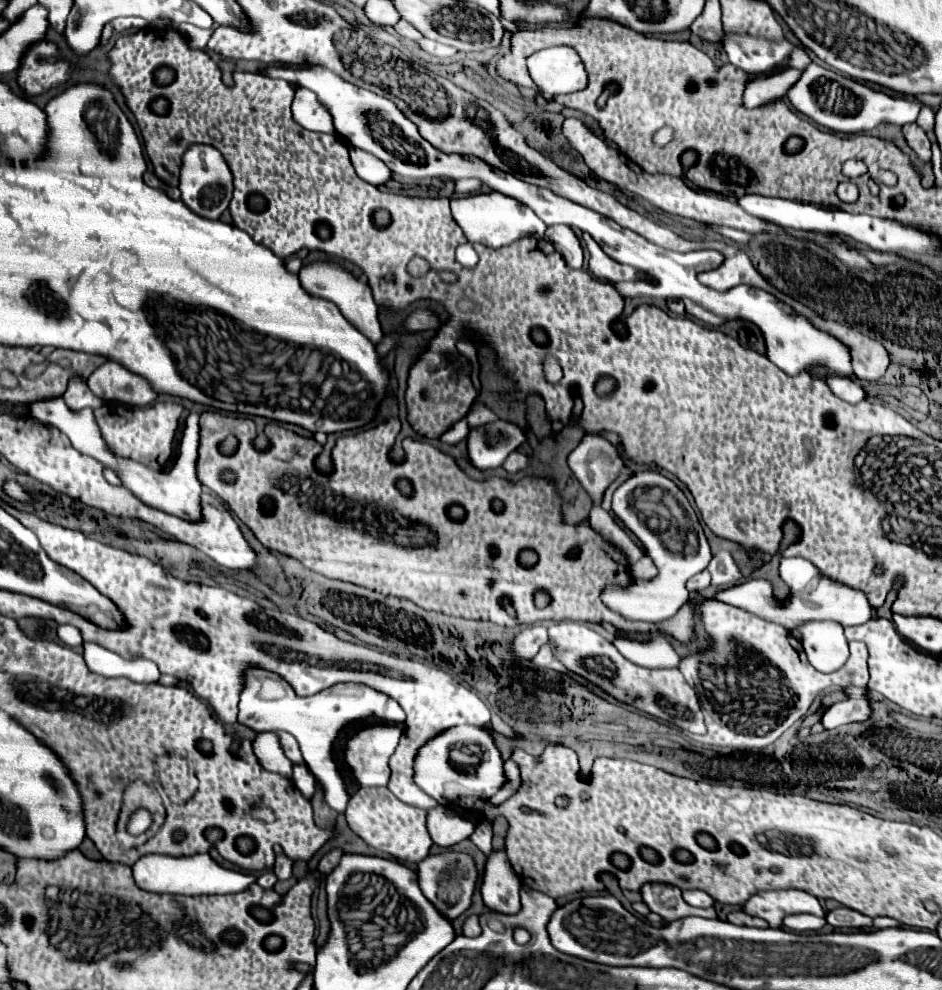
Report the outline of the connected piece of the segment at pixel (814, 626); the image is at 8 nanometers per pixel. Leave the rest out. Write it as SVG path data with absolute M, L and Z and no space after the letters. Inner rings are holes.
M812 622L798 628L808 662L818 672L836 672L848 658L848 642L844 628L836 622Z

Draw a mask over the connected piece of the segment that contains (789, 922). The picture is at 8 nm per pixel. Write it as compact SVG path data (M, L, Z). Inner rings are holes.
M792 914L784 918L784 926L792 932L816 932L826 924L824 918L812 914Z

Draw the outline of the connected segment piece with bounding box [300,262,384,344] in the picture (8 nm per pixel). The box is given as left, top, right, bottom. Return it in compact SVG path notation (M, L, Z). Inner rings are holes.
M314 262L314 264L308 264L308 266L302 266L300 268L300 284L306 292L310 292L312 296L318 296L318 298L324 298L324 300L330 300L334 302L340 312L364 334L368 336L374 344L380 342L380 338L384 336L382 334L382 328L380 328L380 322L378 322L378 306L372 298L372 290L368 284L356 280L346 268L338 266L338 264L332 264L332 262Z

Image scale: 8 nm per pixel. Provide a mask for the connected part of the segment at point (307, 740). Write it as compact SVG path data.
M254 670L252 674L248 672L248 686L244 688L244 692L240 696L238 722L256 730L256 732L268 732L268 730L290 732L300 744L300 752L302 752L302 758L304 758L306 766L316 776L316 780L322 784L324 794L326 794L326 802L336 812L344 812L346 804L350 800L350 794L348 794L348 788L346 788L346 780L344 780L342 772L338 770L336 760L332 758L334 740L338 738L340 730L344 730L350 722L368 720L372 716L380 722L402 724L406 720L404 710L396 704L396 700L392 700L392 698L388 698L380 692L372 692L370 688L364 688L362 684L336 684L336 686L332 686L324 692L318 692L316 696L310 696L310 698L296 696L292 692L292 688L288 686L284 698L262 700L258 696L258 692L260 692L258 672L260 670Z

